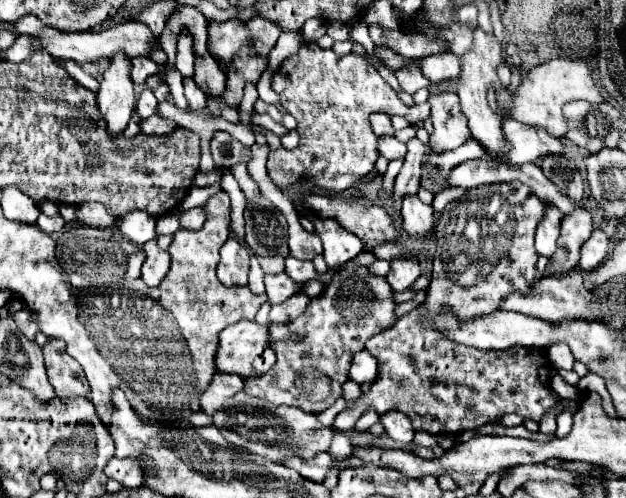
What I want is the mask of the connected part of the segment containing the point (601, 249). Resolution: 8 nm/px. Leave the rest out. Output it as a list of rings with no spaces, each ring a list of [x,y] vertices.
[[[596,228],[592,232],[592,236],[582,244],[580,264],[578,266],[582,270],[594,270],[594,268],[598,268],[604,262],[604,258],[608,256],[608,250],[610,250],[608,236],[600,228]]]

